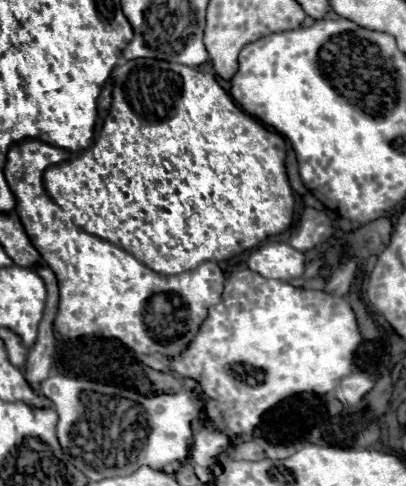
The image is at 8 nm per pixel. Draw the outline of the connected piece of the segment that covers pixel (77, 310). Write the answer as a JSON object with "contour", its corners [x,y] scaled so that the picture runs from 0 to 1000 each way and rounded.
{"contour":[[[59,286],[25,302],[15,344],[10,344],[20,385],[39,405],[39,438],[49,447],[49,459],[74,500],[99,521],[103,537],[138,562],[138,574],[143,574],[148,628],[143,628],[143,644],[133,656],[133,677],[148,689],[172,693],[172,698],[241,689],[241,693],[291,698],[340,726],[394,726],[399,735],[438,730],[443,722],[453,722],[463,702],[488,685],[493,665],[507,656],[512,632],[547,619],[552,566],[542,549],[527,537],[507,537],[478,549],[473,558],[458,558],[443,566],[394,566],[365,553],[355,541],[330,533],[320,521],[310,521],[291,504],[256,496],[187,467],[172,442],[123,409],[103,377],[103,360],[118,344],[143,340],[172,323],[177,315],[163,307],[128,302],[94,286]]]}

